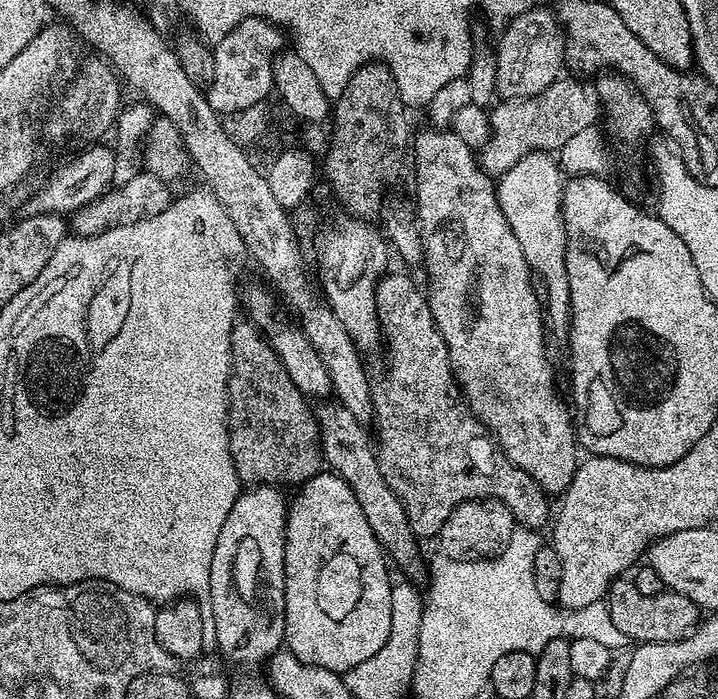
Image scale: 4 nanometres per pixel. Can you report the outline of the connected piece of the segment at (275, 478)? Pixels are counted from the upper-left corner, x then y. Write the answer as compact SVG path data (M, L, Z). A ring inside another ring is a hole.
M237 322L230 338L232 369L228 375L228 441L241 485L302 486L322 471L320 426L313 405L290 382L278 354L251 322Z

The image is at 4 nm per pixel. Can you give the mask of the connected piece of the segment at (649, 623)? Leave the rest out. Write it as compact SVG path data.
M628 578L612 581L606 603L618 630L622 630L622 634L629 641L636 640L637 645L680 640L693 631L702 620L701 607L690 598L671 590L647 596Z

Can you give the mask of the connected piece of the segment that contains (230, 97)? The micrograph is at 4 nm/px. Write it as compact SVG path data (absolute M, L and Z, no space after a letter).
M251 16L238 22L238 26L217 39L214 44L216 76L206 88L206 95L213 110L225 114L246 110L255 103L267 101L274 92L272 59L280 55L285 44L285 33L260 16Z

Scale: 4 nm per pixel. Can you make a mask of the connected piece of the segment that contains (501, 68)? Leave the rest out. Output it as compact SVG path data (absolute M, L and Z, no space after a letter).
M543 6L527 8L503 25L500 45L495 45L496 91L506 100L524 100L542 94L546 86L561 79L560 67L565 67L562 25L551 11Z

